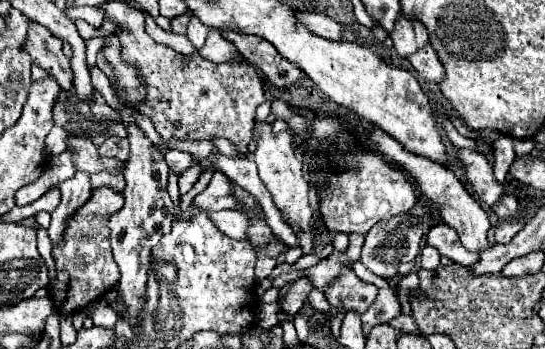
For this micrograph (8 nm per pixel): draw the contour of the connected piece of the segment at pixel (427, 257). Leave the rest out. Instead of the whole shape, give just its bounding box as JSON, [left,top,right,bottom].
[421,246,441,270]

